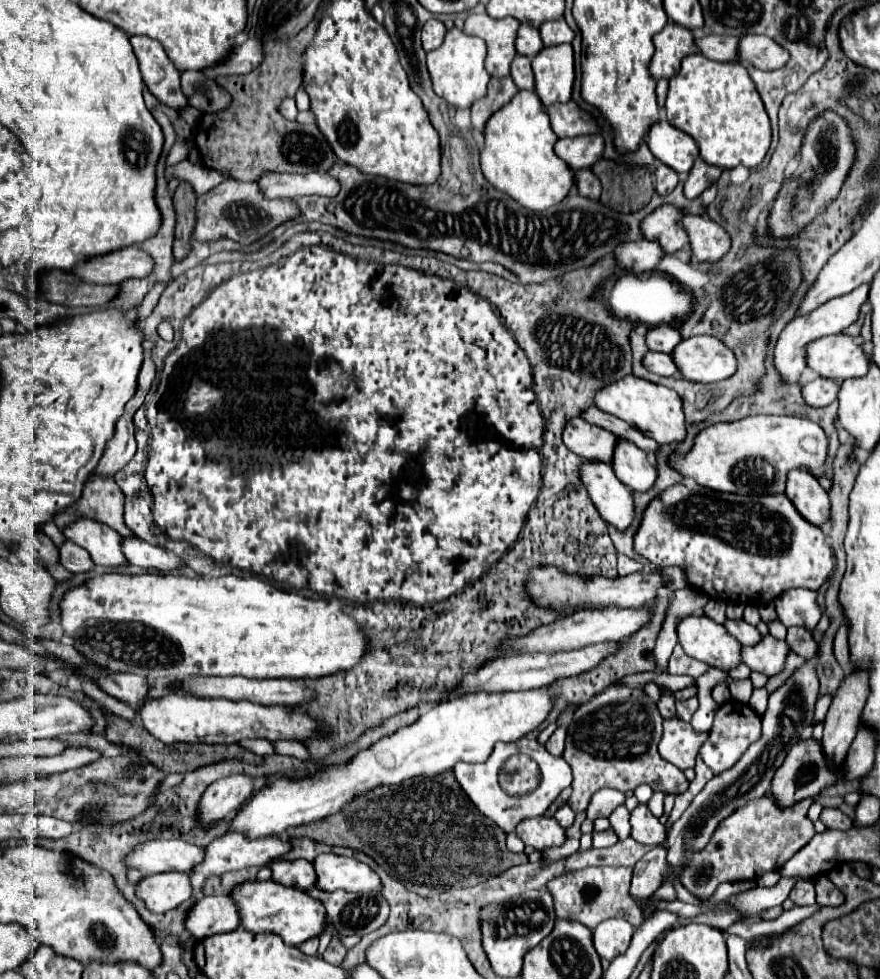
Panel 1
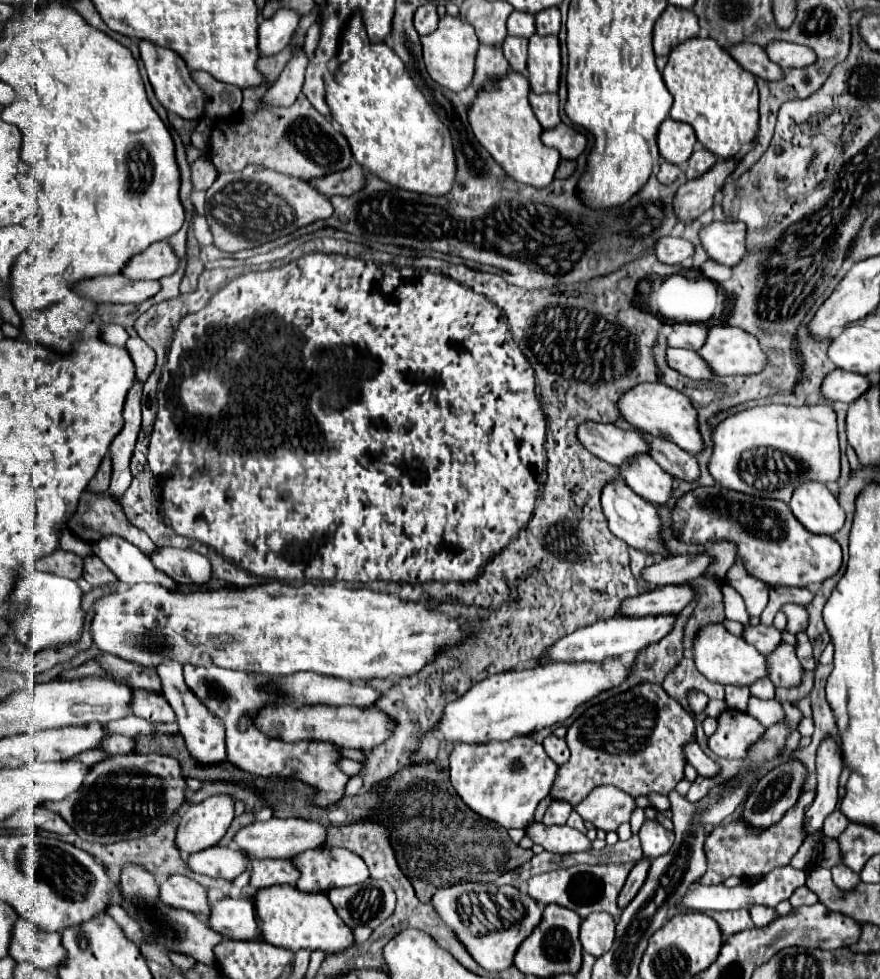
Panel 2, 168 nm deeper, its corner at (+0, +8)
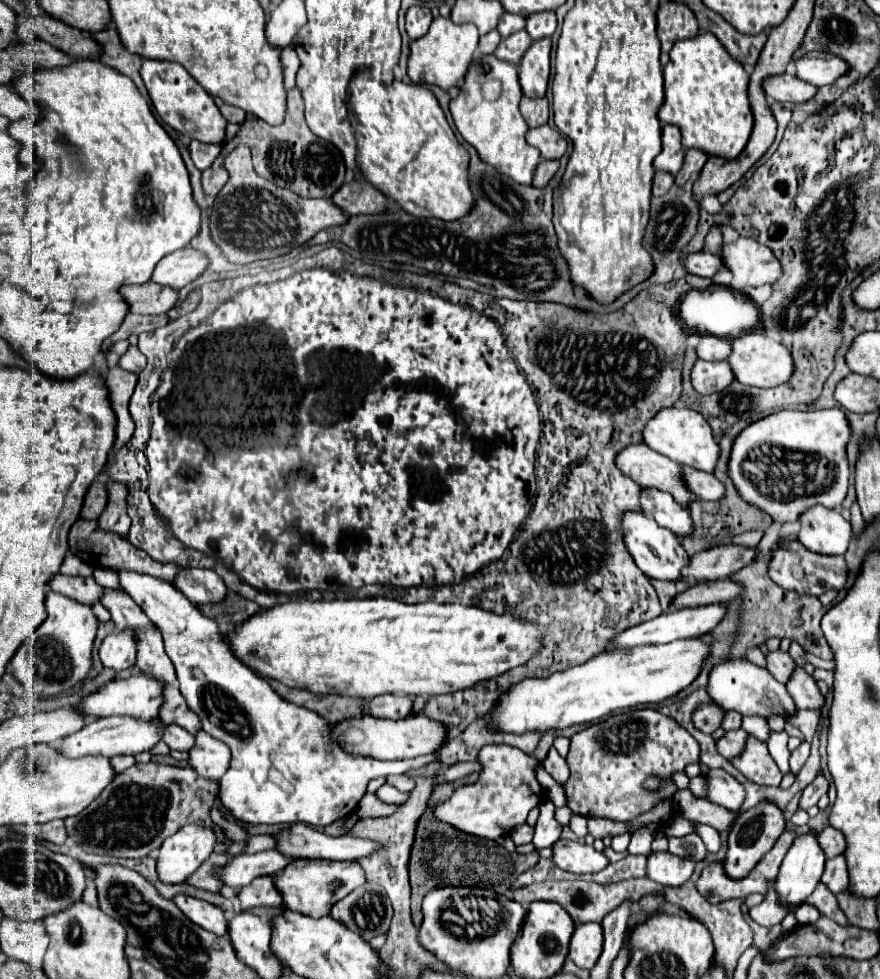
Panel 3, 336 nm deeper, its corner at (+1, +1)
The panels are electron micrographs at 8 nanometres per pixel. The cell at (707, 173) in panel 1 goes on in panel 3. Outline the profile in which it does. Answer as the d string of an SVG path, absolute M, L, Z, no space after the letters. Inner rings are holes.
M686 150L684 154L684 164L680 168L680 172L674 176L674 184L676 186L682 186L686 184L690 178L696 178L702 170L702 166L706 164L708 160L708 154L706 152L700 152L700 150Z

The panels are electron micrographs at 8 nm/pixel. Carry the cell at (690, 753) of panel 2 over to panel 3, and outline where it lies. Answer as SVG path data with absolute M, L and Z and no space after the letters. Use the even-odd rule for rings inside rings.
M706 770L706 776L708 776L708 800L732 812L738 812L746 798L744 786L724 770Z

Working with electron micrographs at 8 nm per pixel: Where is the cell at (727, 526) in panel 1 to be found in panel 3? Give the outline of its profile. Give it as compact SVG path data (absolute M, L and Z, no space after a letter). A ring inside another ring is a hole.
M786 542L774 552L768 574L784 590L794 590L808 596L820 596L826 590L840 590L848 578L848 566L842 556L820 556L806 550L800 542Z

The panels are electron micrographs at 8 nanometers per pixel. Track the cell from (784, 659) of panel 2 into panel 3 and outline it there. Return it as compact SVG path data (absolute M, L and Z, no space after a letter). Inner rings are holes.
M796 668L792 678L788 680L786 688L788 688L790 696L794 698L794 702L796 702L796 706L800 710L802 708L806 708L806 710L822 710L824 704L826 704L816 680L812 676L808 676L804 672L804 668Z

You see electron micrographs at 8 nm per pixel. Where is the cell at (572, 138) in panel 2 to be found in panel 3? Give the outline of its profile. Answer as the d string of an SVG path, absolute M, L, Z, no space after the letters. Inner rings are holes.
M548 124L530 128L526 134L526 142L530 146L538 148L542 158L546 158L546 160L558 160L566 152L566 140L562 138L562 134L558 130L550 128Z

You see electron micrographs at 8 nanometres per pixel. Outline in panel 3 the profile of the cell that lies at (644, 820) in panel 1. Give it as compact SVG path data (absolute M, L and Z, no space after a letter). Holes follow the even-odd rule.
M658 852L648 856L648 878L662 886L678 888L694 874L694 862L672 856L670 852Z

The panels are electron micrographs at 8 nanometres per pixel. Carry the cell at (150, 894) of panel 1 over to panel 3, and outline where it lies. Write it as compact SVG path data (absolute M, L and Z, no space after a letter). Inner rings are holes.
M176 896L174 904L198 926L202 926L204 930L216 934L216 936L224 936L228 934L228 920L224 916L224 910L218 906L212 906L204 900L196 900L190 896Z

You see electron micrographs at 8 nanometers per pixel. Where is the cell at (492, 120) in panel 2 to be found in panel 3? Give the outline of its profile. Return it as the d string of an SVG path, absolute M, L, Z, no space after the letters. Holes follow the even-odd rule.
M474 56L456 100L450 100L450 112L460 136L478 150L478 156L486 164L492 164L498 172L504 172L518 184L530 184L540 162L540 152L526 144L524 136L528 132L528 124L518 110L520 98L522 88L518 84L518 70L514 64L508 64L496 56L484 56L484 60L480 60L480 56ZM486 78L498 78L502 82L500 98L486 100L482 96L482 82Z

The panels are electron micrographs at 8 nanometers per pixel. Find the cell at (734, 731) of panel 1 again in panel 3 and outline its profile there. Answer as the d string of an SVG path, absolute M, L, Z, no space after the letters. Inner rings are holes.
M754 736L748 738L744 754L734 758L732 764L754 784L778 786L782 780L782 774L780 774L776 762L772 760L766 744L756 740Z

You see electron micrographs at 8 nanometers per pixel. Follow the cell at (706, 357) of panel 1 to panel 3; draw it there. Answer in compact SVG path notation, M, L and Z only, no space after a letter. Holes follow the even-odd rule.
M748 332L736 340L732 340L732 354L728 358L732 364L732 372L740 384L756 386L756 388L774 388L792 378L794 364L788 348L774 338L768 338L760 332Z

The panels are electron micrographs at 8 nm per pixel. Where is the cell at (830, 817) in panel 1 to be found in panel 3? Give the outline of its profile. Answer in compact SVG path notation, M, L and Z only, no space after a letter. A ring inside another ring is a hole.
M824 828L820 834L818 834L818 844L820 848L824 850L824 856L826 858L836 858L844 852L846 848L846 840L844 836L836 830L836 828Z

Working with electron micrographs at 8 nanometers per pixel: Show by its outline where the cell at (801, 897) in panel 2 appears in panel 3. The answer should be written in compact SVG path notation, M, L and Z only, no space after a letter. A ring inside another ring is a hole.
M802 904L796 908L796 918L800 924L814 924L820 918L820 912L816 908L812 908L810 904Z

